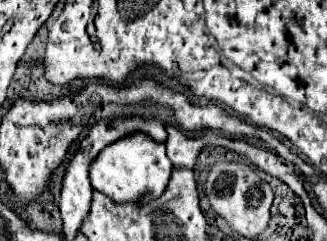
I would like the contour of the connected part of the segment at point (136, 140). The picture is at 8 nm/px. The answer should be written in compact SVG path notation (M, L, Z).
M130 134L124 140L112 142L104 148L90 166L90 180L94 190L106 194L114 204L148 204L158 200L170 182L172 164L164 152L164 144L156 144L150 136Z

